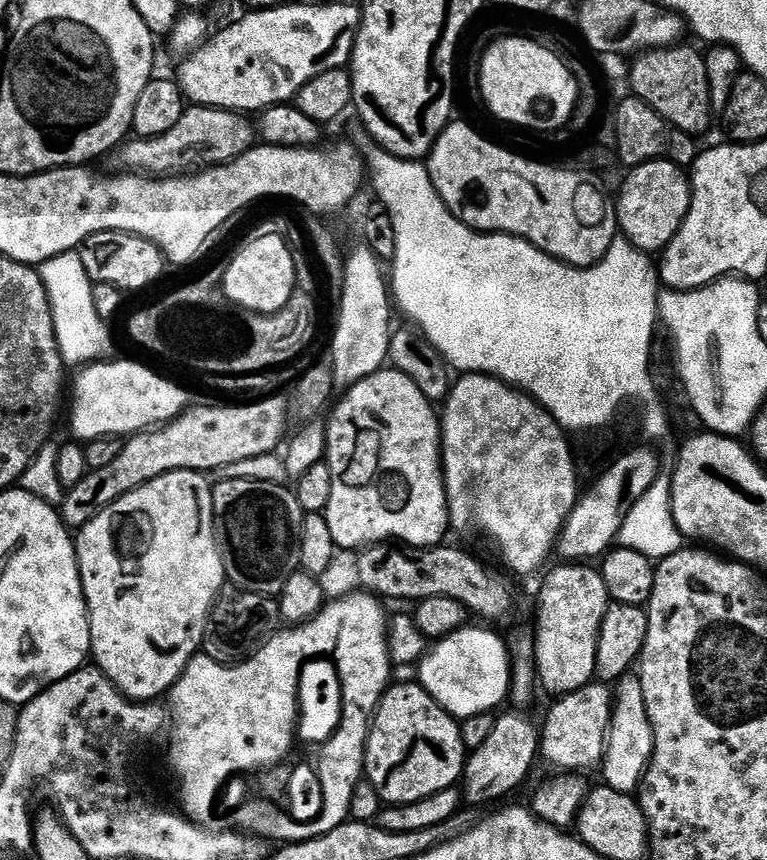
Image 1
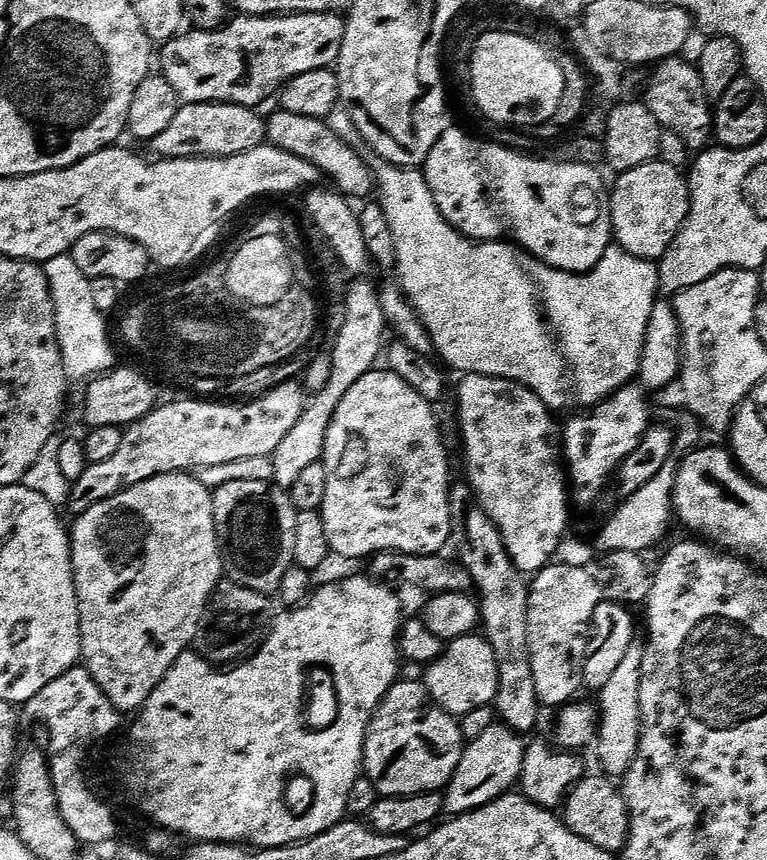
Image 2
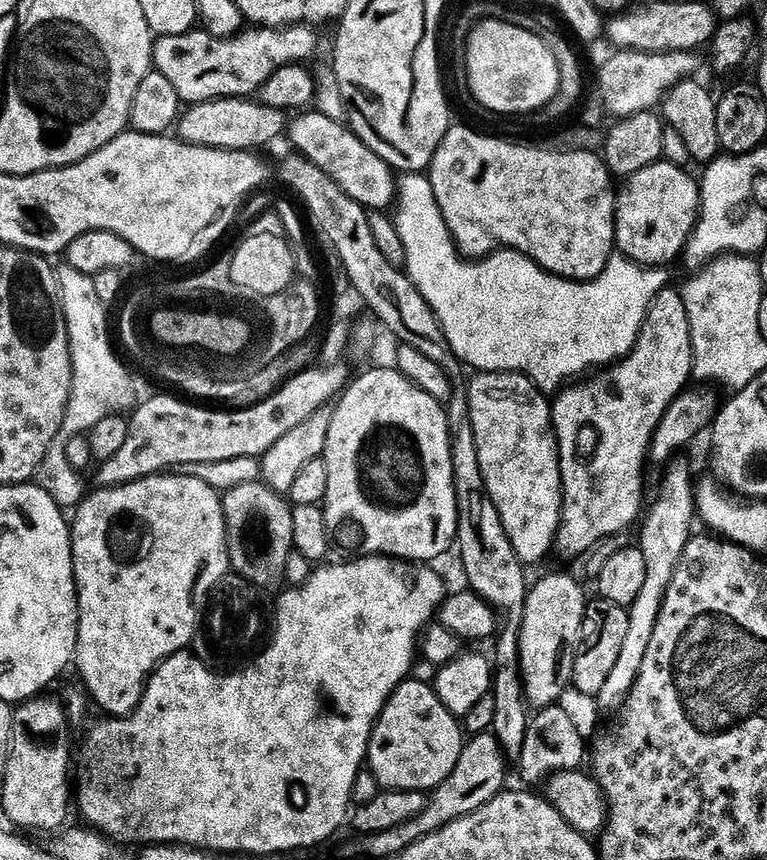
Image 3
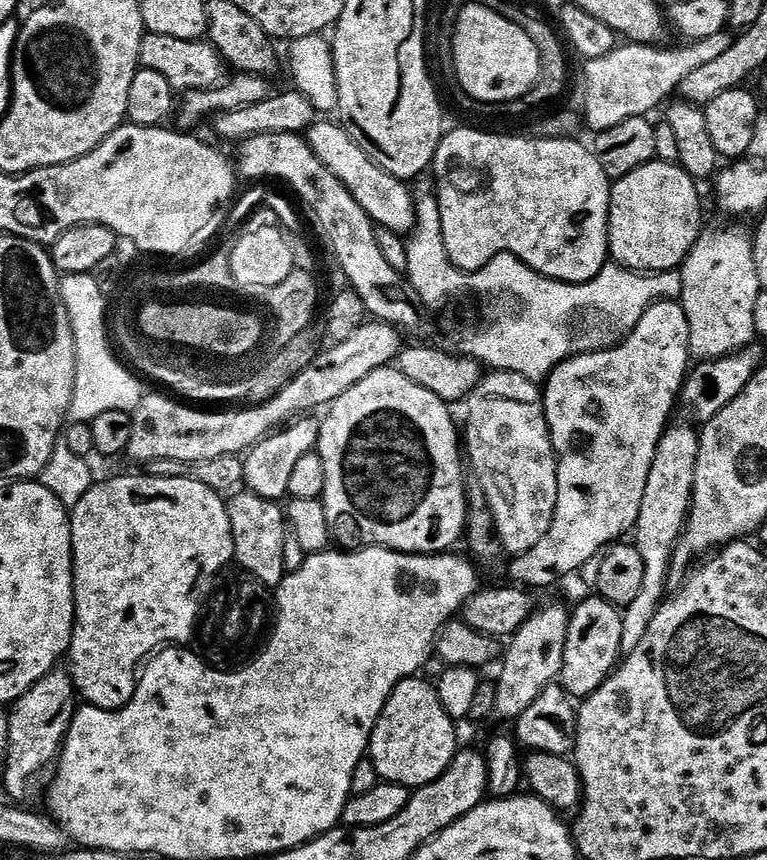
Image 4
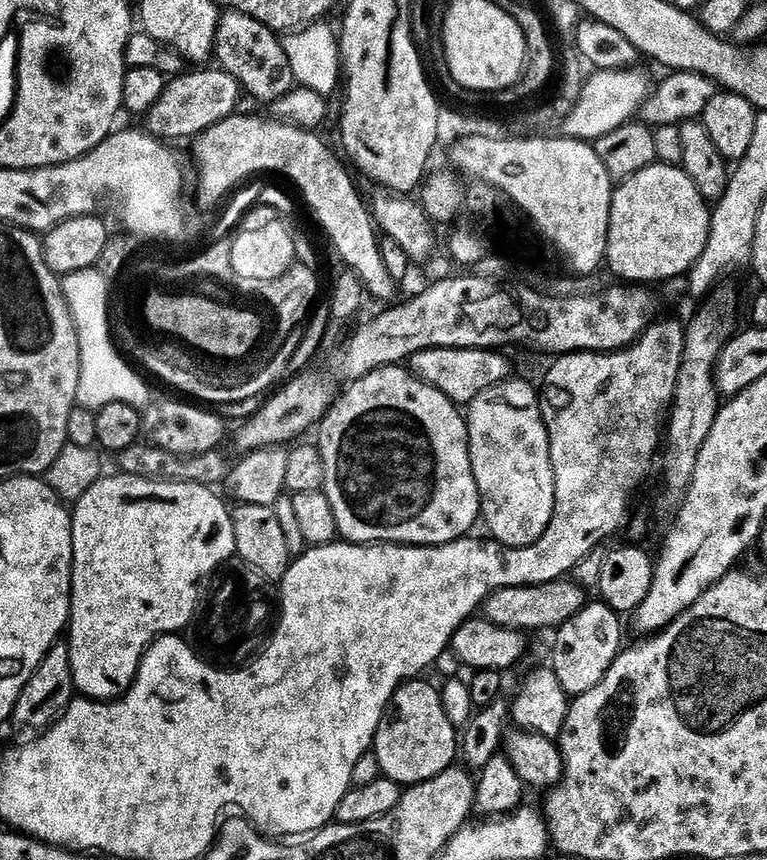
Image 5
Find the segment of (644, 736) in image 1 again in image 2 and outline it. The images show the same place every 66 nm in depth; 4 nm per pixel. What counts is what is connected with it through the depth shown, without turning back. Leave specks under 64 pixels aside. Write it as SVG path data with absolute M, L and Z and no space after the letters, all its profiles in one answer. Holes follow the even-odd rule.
M637 640L632 643L622 658L622 663L614 670L613 677L600 689L598 703L598 729L596 749L601 768L609 777L620 778L628 772L629 766L636 760L640 748L641 720L641 678L642 662L645 661L645 643Z

